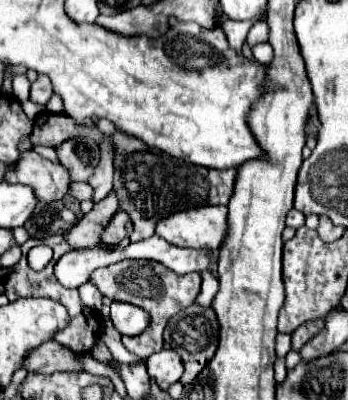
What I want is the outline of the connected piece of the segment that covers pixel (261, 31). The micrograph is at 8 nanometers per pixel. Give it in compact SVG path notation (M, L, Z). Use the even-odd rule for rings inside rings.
M259 20L259 22L255 22L253 24L253 28L249 30L249 36L247 36L249 40L249 46L255 46L255 44L259 44L259 42L267 42L267 38L269 38L269 26L267 26L267 22L265 20Z

